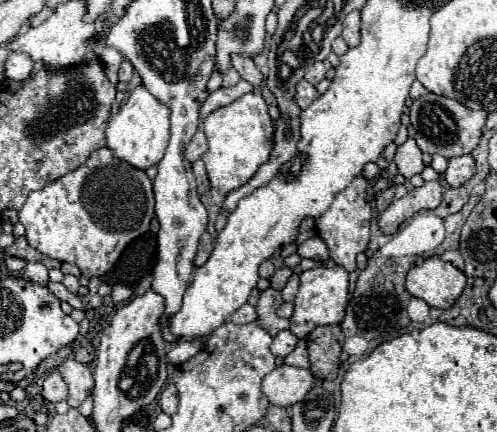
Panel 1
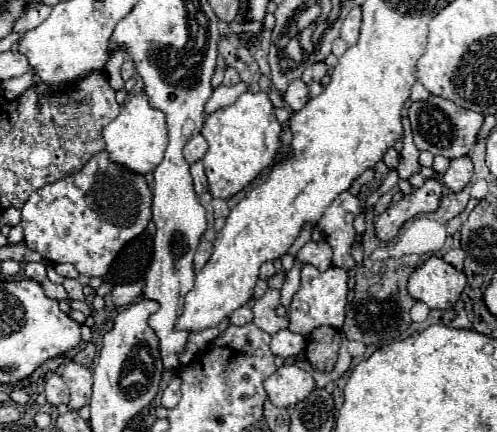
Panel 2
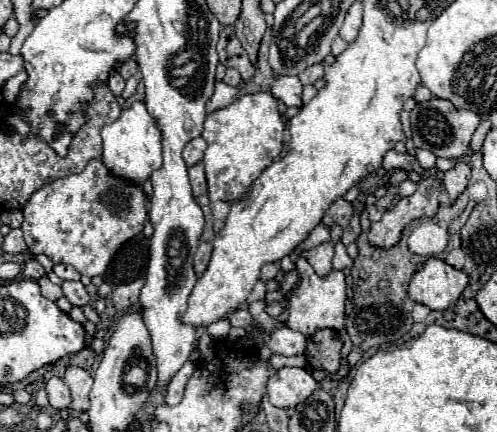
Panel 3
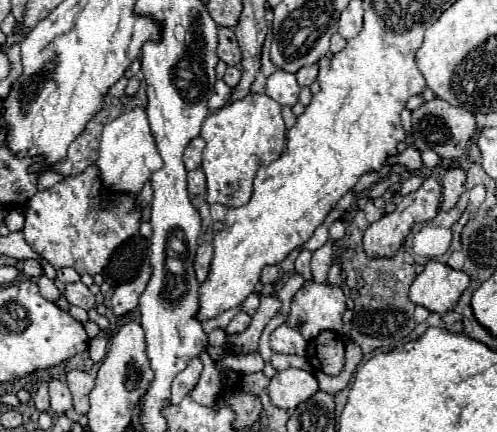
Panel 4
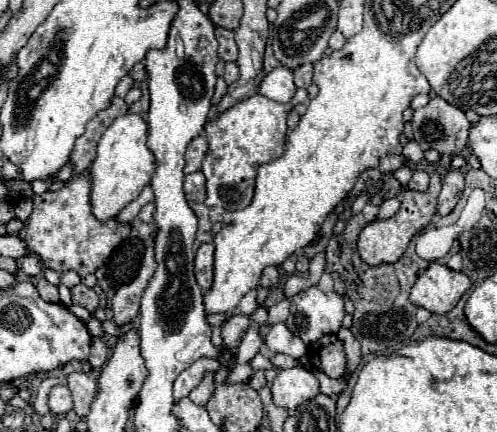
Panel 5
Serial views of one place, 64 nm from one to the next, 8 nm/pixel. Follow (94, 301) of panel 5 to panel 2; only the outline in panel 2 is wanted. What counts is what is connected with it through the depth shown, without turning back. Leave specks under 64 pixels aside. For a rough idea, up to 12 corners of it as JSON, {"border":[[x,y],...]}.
{"border":[[64,278],[70,300],[84,300],[82,284],[74,278]]}

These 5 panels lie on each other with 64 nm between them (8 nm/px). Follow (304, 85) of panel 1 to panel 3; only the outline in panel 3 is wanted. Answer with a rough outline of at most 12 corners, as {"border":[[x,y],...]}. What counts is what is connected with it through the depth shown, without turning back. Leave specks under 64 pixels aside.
{"border":[[296,76],[274,80],[270,94],[286,106],[302,106],[302,84]]}

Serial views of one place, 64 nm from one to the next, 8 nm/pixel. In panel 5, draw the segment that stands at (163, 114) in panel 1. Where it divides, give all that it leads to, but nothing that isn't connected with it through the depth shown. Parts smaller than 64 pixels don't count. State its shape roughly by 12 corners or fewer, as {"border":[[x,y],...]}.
{"border":[[140,114],[118,116],[90,166],[92,212],[116,218],[156,172]]}

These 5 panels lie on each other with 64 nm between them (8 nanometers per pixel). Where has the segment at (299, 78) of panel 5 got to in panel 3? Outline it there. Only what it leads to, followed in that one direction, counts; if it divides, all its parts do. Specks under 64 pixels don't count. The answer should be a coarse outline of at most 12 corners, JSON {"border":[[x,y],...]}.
{"border":[[322,64],[308,66],[298,78],[300,82],[314,84],[324,76]]}

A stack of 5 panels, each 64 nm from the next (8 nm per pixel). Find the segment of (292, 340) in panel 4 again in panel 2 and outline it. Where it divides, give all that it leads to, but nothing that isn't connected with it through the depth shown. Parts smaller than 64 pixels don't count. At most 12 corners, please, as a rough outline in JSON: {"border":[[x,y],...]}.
{"border":[[290,330],[272,336],[270,350],[288,358],[300,354],[304,338]]}

